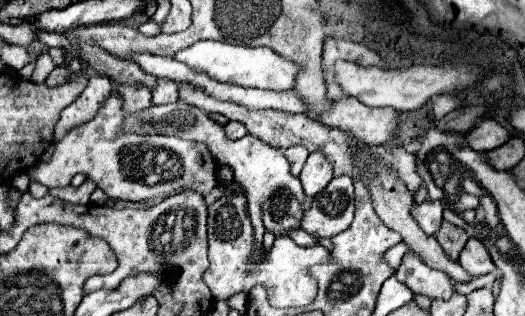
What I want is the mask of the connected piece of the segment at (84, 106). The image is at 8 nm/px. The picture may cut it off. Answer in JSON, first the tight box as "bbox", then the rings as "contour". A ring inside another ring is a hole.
{"bbox":[51,76,113,144],"contour":[[[91,76],[85,90],[61,112],[61,118],[55,124],[51,142],[55,144],[57,140],[61,140],[67,134],[67,130],[93,120],[95,114],[101,110],[101,104],[109,98],[109,94],[111,94],[109,90],[113,90],[113,84],[109,80],[105,80],[103,76]]]}

